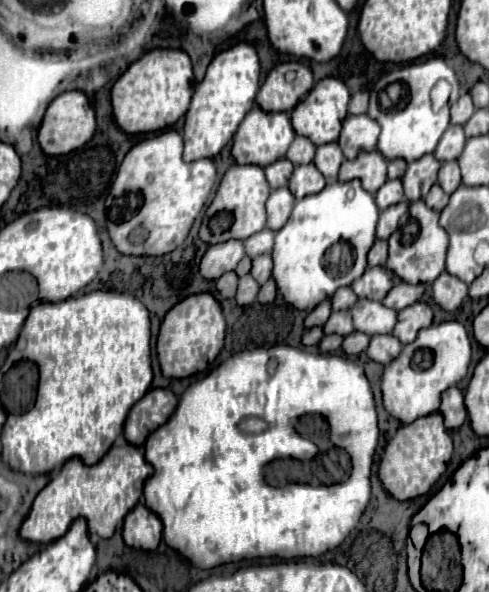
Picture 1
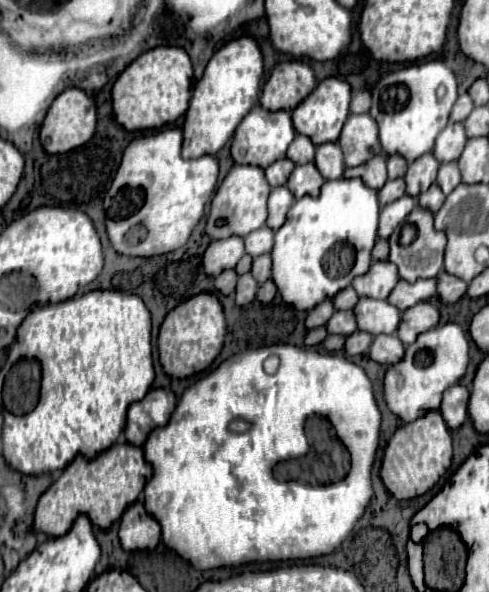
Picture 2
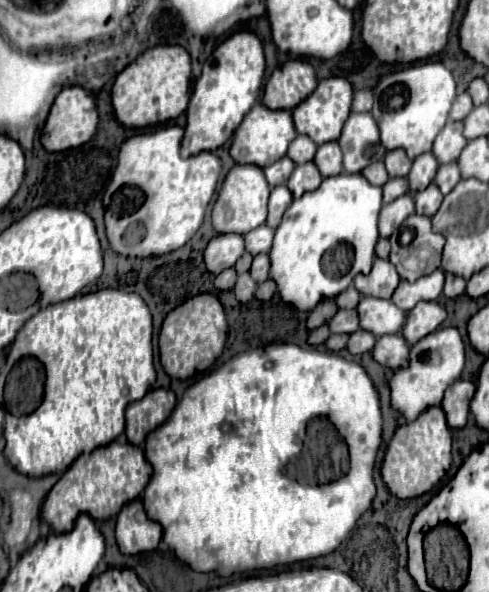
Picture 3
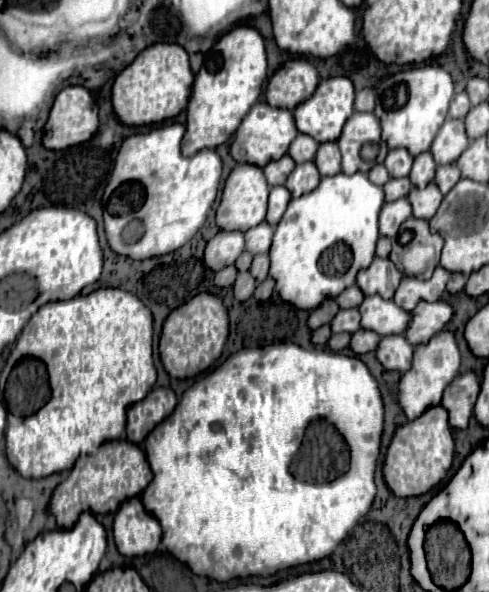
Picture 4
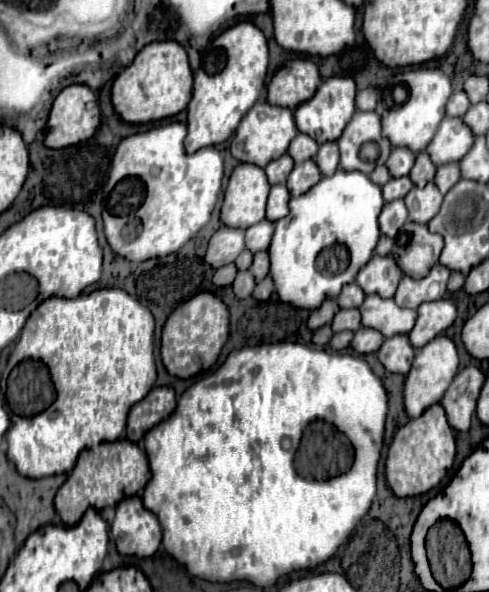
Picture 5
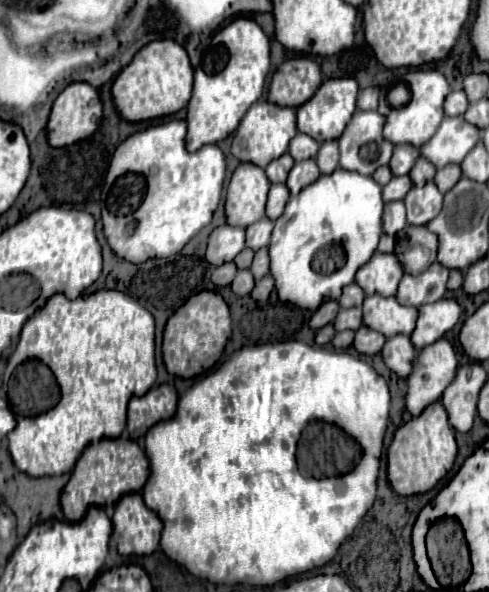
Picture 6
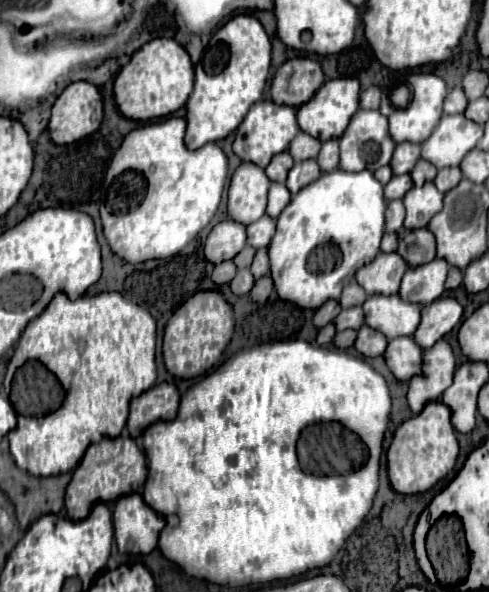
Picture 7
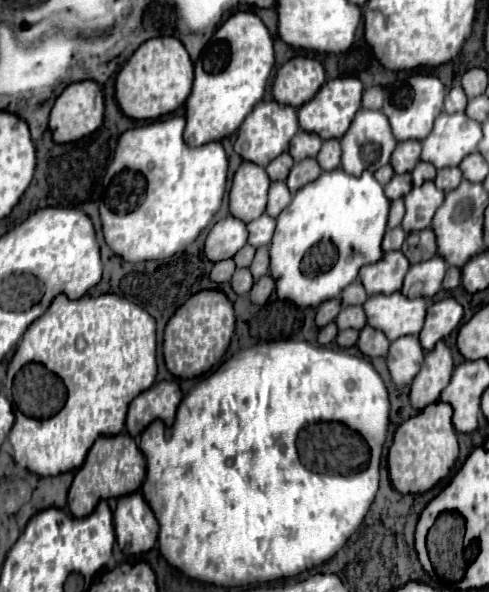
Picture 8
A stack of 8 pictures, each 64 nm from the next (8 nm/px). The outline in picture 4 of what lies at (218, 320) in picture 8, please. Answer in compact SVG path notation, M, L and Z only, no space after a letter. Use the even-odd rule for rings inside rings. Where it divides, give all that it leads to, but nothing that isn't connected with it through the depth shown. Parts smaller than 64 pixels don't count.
M200 294L172 310L164 322L160 336L160 360L166 372L174 378L194 378L208 370L222 354L228 338L228 312L218 296Z

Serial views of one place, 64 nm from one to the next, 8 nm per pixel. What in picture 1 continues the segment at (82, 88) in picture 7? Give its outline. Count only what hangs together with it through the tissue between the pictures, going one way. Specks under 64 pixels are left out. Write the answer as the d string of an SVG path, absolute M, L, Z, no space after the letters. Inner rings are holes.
M72 90L72 92L60 94L48 106L42 126L38 130L38 142L48 156L62 156L76 148L82 148L92 138L94 130L96 130L96 118L94 118L94 108L88 96L80 90Z

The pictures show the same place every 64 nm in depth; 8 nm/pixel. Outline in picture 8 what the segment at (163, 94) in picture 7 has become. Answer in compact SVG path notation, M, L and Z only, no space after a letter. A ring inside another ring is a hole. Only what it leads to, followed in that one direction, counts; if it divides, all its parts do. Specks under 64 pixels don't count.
M160 36L144 42L116 76L116 100L122 112L134 120L160 118L180 108L190 96L194 80L192 60L178 38Z

